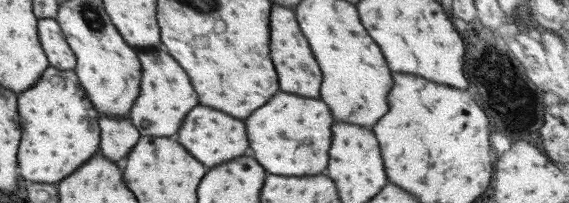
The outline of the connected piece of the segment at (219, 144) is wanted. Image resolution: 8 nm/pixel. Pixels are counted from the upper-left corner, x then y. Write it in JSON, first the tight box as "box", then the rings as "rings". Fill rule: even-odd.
{"box":[177,106,247,168],"rings":[[[195,106],[193,110],[189,110],[189,114],[185,116],[185,122],[181,124],[181,130],[177,132],[177,138],[179,138],[179,144],[205,168],[213,168],[237,156],[244,156],[247,150],[243,122],[229,118],[227,114],[221,114],[217,110],[209,110],[205,106]]]}

